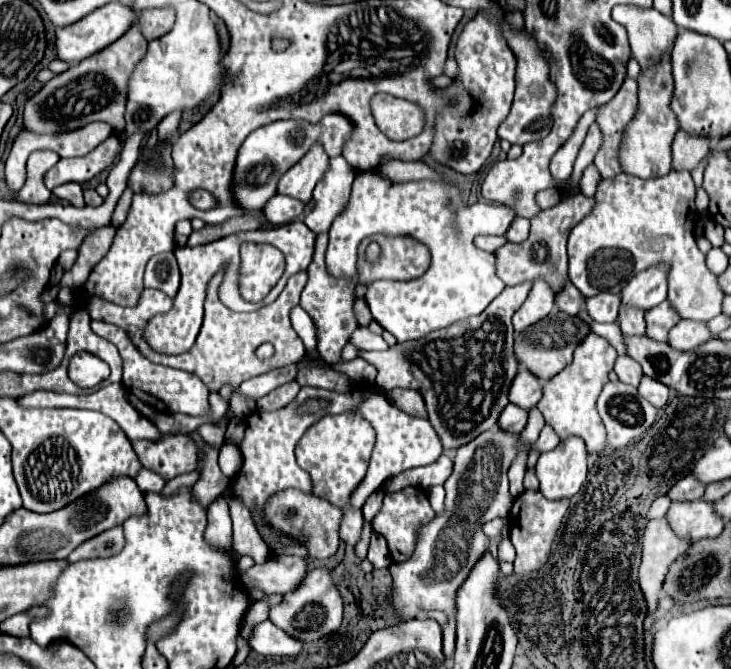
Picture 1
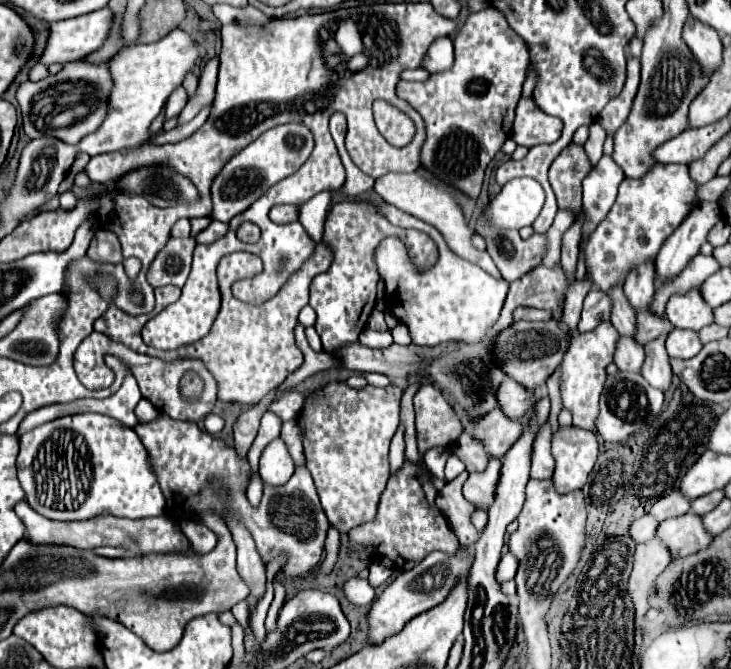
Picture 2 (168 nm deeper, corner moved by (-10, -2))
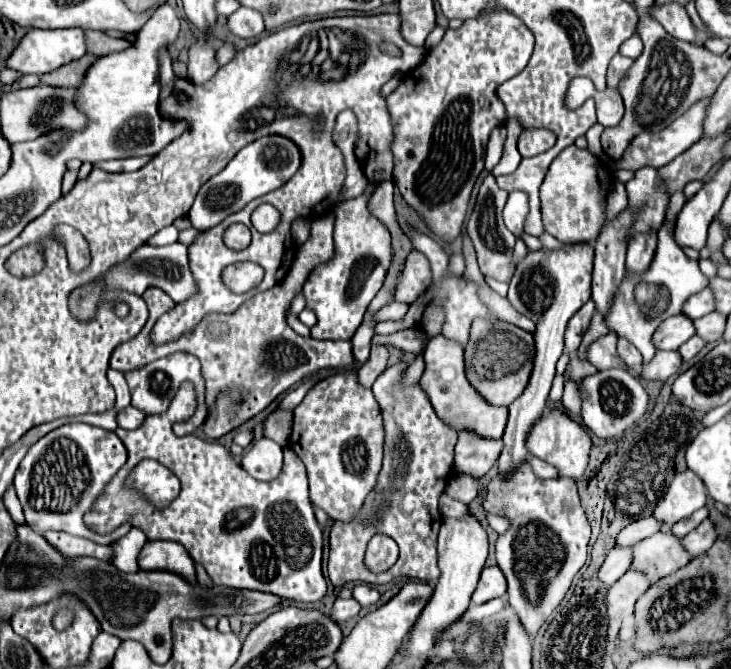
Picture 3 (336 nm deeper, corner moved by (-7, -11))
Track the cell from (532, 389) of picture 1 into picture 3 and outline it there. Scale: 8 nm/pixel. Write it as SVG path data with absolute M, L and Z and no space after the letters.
M435 336L427 342L423 358L425 358L425 372L423 372L419 384L421 384L423 392L429 396L437 416L441 420L445 420L449 426L453 426L455 430L469 428L485 438L501 438L503 430L507 426L507 408L487 404L487 400L483 400L483 396L479 396L479 392L475 392L475 388L471 388L471 384L465 376L463 348L453 340Z

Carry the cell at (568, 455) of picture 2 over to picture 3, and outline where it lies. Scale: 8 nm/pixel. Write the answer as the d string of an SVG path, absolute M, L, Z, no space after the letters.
M551 410L545 416L541 416L541 420L533 426L531 436L527 440L527 448L529 454L553 464L559 472L561 478L571 478L571 480L579 480L589 464L589 452L591 452L591 438L589 434L583 430L581 424L573 422L571 418L567 418L565 412L559 410Z

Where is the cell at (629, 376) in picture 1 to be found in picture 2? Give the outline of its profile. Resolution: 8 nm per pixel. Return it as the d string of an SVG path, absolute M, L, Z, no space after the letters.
M620 335L616 351L614 351L614 365L622 371L638 371L640 373L642 359L644 359L644 347L640 343L636 343L632 337Z

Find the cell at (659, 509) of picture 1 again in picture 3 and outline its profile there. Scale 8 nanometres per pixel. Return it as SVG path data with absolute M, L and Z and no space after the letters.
M617 546L617 548L613 548L609 552L609 556L605 558L601 570L599 570L599 580L603 584L609 584L609 586L613 582L617 582L631 566L631 552L633 552L631 546L623 546L623 548Z

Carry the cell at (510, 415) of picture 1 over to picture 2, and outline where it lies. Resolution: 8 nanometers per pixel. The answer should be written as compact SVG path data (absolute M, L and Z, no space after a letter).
M498 409L488 411L480 419L472 421L474 423L468 423L466 429L474 435L474 439L478 439L484 445L490 457L506 455L506 451L514 445L514 441L522 433L522 425L518 421L506 419L506 415L502 415L502 411Z

